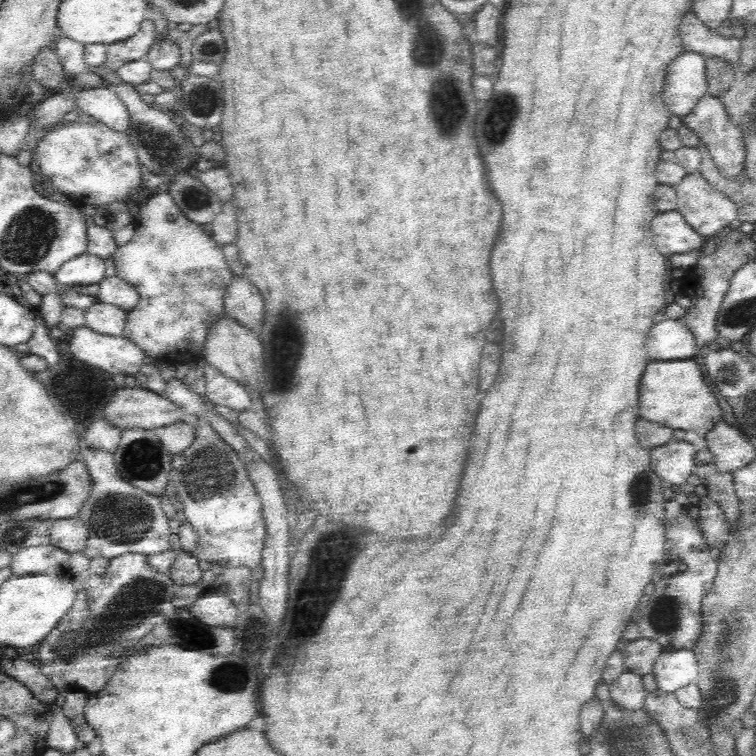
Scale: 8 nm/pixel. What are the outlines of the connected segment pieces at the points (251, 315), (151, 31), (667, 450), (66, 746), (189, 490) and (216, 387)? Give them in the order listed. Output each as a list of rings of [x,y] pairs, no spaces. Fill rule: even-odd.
[[[235,276],[226,289],[223,305],[224,314],[246,328],[260,332],[264,320],[264,298],[252,281]]]
[[[146,17],[140,26],[140,30],[126,40],[116,41],[106,45],[107,56],[104,66],[110,68],[110,72],[118,71],[124,64],[145,59],[148,50],[155,39],[159,37],[150,18]]]
[[[673,440],[650,450],[650,467],[665,486],[685,484],[695,468],[694,449],[688,442]]]
[[[58,695],[53,704],[53,719],[45,741],[48,748],[58,749],[62,753],[69,753],[80,748],[81,745],[70,719],[62,711],[62,704],[64,704],[64,696]]]
[[[194,420],[193,423],[195,440],[180,453],[184,455],[184,466],[171,474],[186,521],[198,533],[198,548],[192,553],[199,560],[222,567],[258,568],[266,544],[266,525],[261,500],[250,481],[248,465],[206,420]]]
[[[207,362],[198,364],[205,374],[205,393],[214,405],[228,406],[238,414],[252,409],[252,403],[257,401],[255,396],[238,381],[232,380],[214,369]]]

